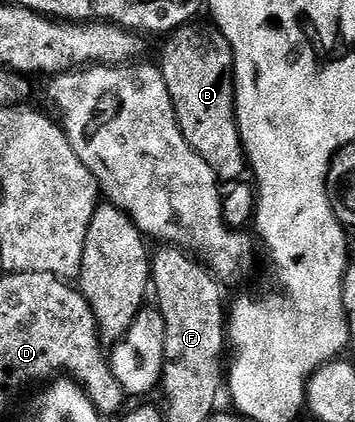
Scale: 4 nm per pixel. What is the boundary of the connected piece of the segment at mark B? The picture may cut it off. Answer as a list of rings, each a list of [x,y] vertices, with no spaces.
[[[191,23],[165,38],[160,68],[184,139],[218,174],[219,182],[234,183],[248,169],[234,114],[234,56],[228,39],[213,24]]]

